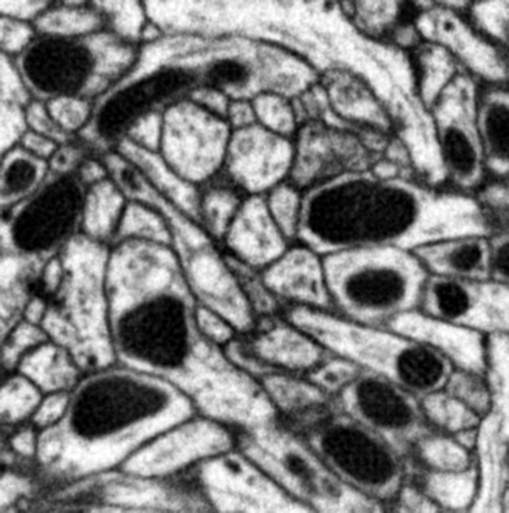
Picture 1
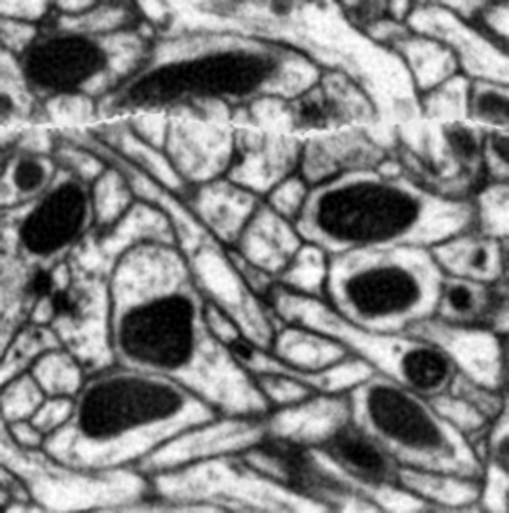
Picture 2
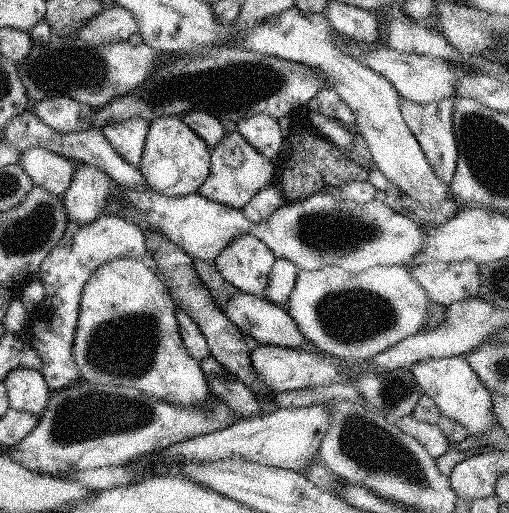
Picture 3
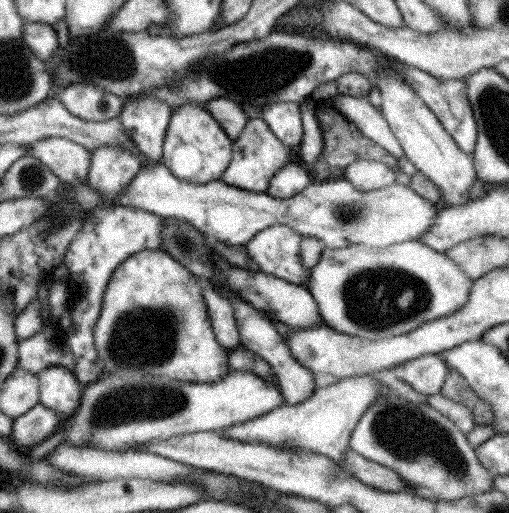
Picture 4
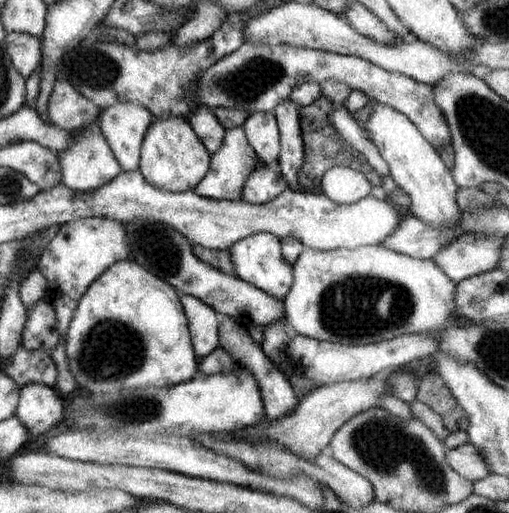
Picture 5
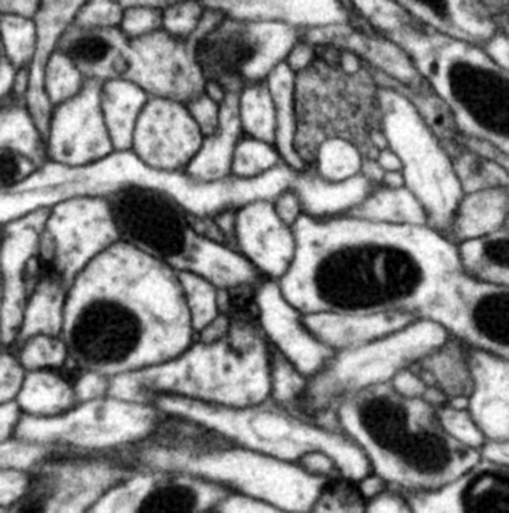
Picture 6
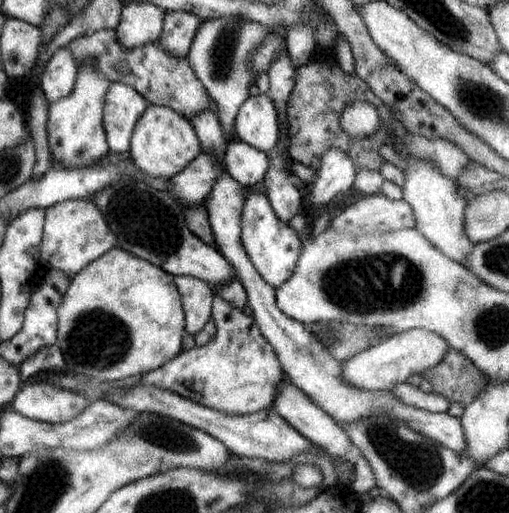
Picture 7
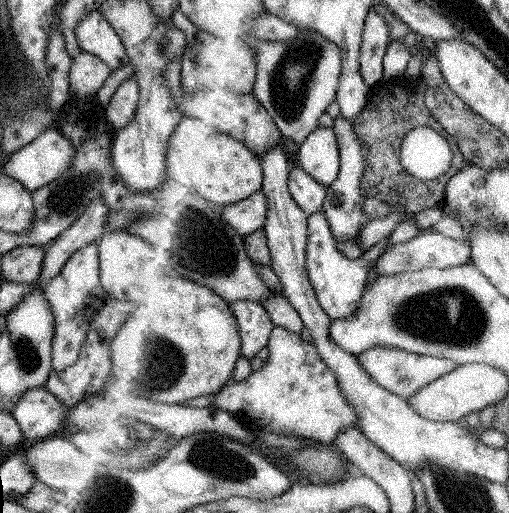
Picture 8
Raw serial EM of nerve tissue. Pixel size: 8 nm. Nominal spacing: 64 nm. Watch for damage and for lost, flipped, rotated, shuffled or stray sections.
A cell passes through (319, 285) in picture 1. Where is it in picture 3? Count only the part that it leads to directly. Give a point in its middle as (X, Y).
(282, 277)

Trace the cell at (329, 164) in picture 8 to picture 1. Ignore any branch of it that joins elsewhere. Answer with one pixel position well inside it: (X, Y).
(272, 111)

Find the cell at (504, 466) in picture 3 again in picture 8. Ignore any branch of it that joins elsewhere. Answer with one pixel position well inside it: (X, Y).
(386, 421)

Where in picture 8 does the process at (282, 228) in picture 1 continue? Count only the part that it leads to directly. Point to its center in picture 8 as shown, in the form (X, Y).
(309, 195)

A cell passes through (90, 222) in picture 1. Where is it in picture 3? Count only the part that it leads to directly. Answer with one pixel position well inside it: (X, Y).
(85, 201)

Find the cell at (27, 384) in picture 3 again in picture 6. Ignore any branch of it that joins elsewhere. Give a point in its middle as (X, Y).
(43, 392)

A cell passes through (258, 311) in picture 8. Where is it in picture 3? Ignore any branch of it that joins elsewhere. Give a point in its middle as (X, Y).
(194, 343)

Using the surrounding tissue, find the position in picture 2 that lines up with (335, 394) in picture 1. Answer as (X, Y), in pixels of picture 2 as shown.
(340, 394)

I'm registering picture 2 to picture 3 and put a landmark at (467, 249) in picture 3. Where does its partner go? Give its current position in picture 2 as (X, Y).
(496, 225)

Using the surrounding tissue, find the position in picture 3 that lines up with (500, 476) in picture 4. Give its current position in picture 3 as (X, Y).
(468, 500)

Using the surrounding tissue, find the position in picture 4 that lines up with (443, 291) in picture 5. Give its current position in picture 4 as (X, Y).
(466, 285)

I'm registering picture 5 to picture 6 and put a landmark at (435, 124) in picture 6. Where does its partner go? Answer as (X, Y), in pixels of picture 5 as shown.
(442, 158)

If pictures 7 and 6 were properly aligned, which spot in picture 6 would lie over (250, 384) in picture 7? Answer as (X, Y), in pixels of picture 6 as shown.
(254, 379)

